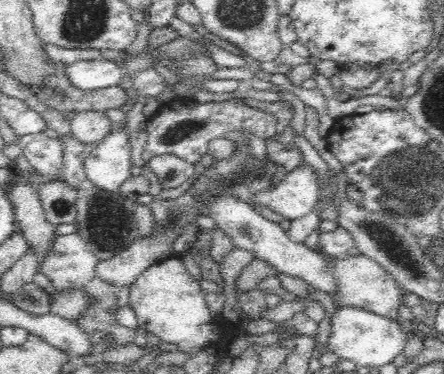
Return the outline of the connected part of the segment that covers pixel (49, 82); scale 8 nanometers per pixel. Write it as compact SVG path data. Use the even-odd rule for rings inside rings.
M51 75L38 87L22 83L20 86L30 90L38 102L47 108L58 110L62 114L120 109L127 100L127 93L119 86L98 91L84 91L74 87L65 75Z

